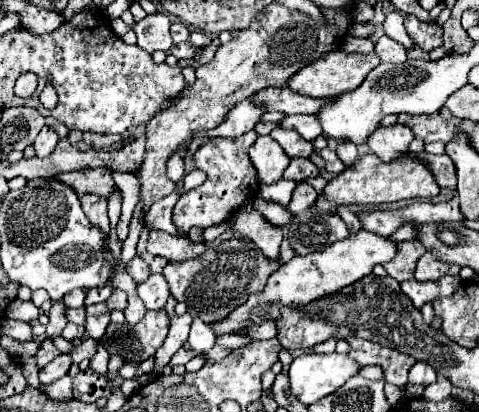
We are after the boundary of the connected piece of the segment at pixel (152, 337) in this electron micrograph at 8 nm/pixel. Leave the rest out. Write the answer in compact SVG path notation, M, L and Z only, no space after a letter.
M164 309L148 311L142 321L134 327L110 323L106 335L102 337L108 353L120 353L126 361L144 361L154 355L154 351L166 339L170 321Z

